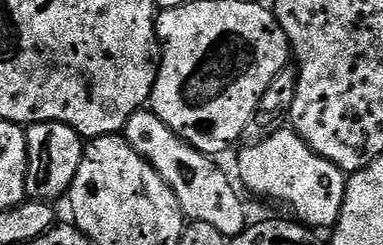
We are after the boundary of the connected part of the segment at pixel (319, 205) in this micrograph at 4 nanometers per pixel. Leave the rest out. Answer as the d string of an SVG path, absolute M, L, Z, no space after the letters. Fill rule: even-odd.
M294 130L274 132L268 138L255 140L245 146L247 148L238 156L237 179L246 183L248 191L267 196L270 200L279 200L282 204L291 204L295 212L293 215L308 228L333 229L340 218L347 173L313 152Z

